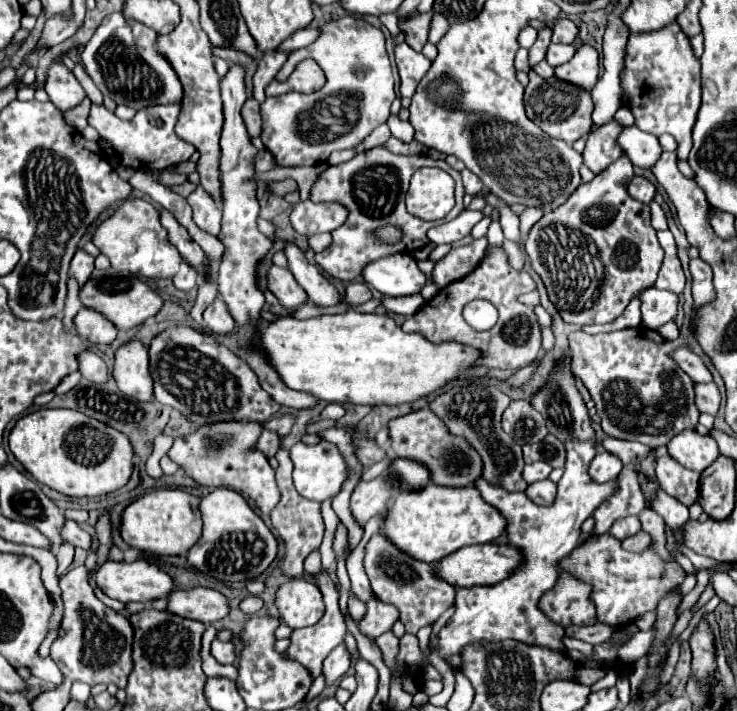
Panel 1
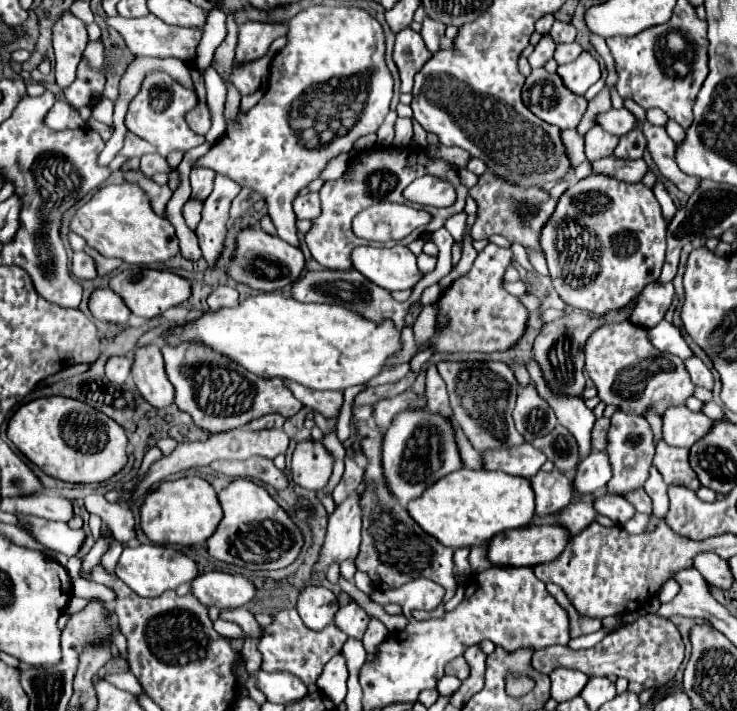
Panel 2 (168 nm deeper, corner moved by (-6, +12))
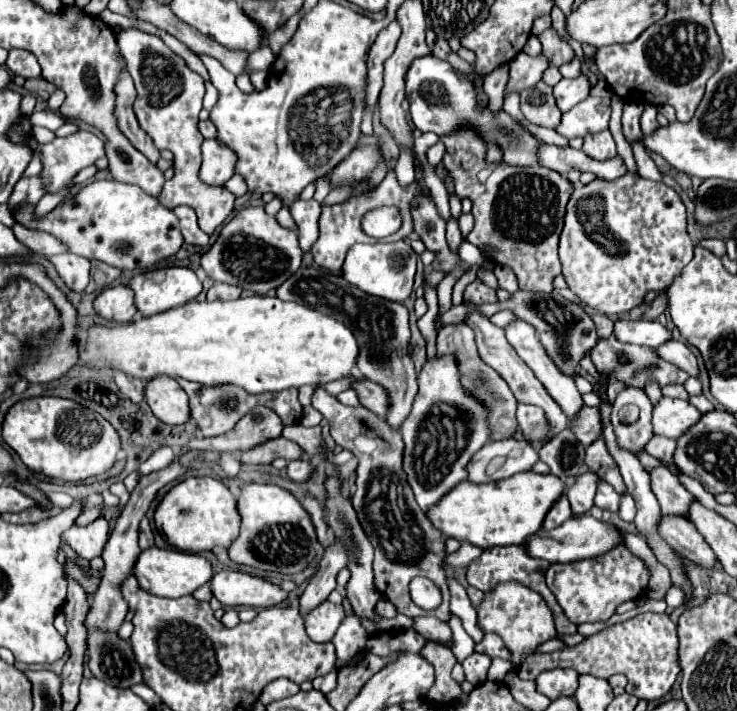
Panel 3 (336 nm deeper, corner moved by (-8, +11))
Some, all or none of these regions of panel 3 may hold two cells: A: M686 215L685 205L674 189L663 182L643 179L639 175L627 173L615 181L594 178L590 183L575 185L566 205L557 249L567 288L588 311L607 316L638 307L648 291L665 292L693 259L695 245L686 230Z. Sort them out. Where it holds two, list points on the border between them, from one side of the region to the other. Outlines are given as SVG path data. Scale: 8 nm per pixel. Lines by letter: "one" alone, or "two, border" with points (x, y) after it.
A: one

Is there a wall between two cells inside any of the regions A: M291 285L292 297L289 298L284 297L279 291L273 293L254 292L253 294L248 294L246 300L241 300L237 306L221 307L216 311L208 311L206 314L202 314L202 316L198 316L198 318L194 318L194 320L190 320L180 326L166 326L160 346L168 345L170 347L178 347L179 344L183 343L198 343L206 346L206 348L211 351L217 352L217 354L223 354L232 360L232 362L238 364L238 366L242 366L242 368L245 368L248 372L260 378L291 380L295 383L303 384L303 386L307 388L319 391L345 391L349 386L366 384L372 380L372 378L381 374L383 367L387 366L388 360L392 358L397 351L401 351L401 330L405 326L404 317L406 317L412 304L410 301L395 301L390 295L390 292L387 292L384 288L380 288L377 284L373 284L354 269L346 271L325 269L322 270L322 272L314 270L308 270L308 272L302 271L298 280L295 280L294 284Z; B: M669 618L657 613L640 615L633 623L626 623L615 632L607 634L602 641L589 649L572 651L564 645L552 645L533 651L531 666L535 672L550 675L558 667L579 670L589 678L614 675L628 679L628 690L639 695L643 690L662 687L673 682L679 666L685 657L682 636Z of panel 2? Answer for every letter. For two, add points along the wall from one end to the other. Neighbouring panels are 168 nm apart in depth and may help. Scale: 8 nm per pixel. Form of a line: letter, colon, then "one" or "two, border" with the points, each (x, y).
A: two, border (290, 297), (304, 302), (340, 304), (375, 323), (388, 319), (400, 331)
B: one

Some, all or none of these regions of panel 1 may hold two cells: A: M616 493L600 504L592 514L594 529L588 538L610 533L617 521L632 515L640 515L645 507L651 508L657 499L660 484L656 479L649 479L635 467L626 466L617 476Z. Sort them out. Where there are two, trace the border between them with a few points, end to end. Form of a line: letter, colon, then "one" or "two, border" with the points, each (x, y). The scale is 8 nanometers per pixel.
A: two, border (637, 470), (638, 484), (645, 506)

